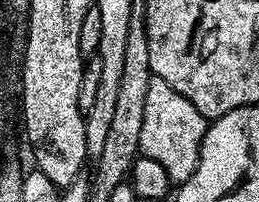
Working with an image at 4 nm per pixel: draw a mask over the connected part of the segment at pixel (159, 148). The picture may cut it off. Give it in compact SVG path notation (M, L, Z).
M156 77L147 85L147 98L143 109L143 129L139 132L140 154L159 161L163 169L167 169L170 184L185 183L195 173L199 165L199 149L205 136L207 120L183 97L183 93L175 93L167 81Z

